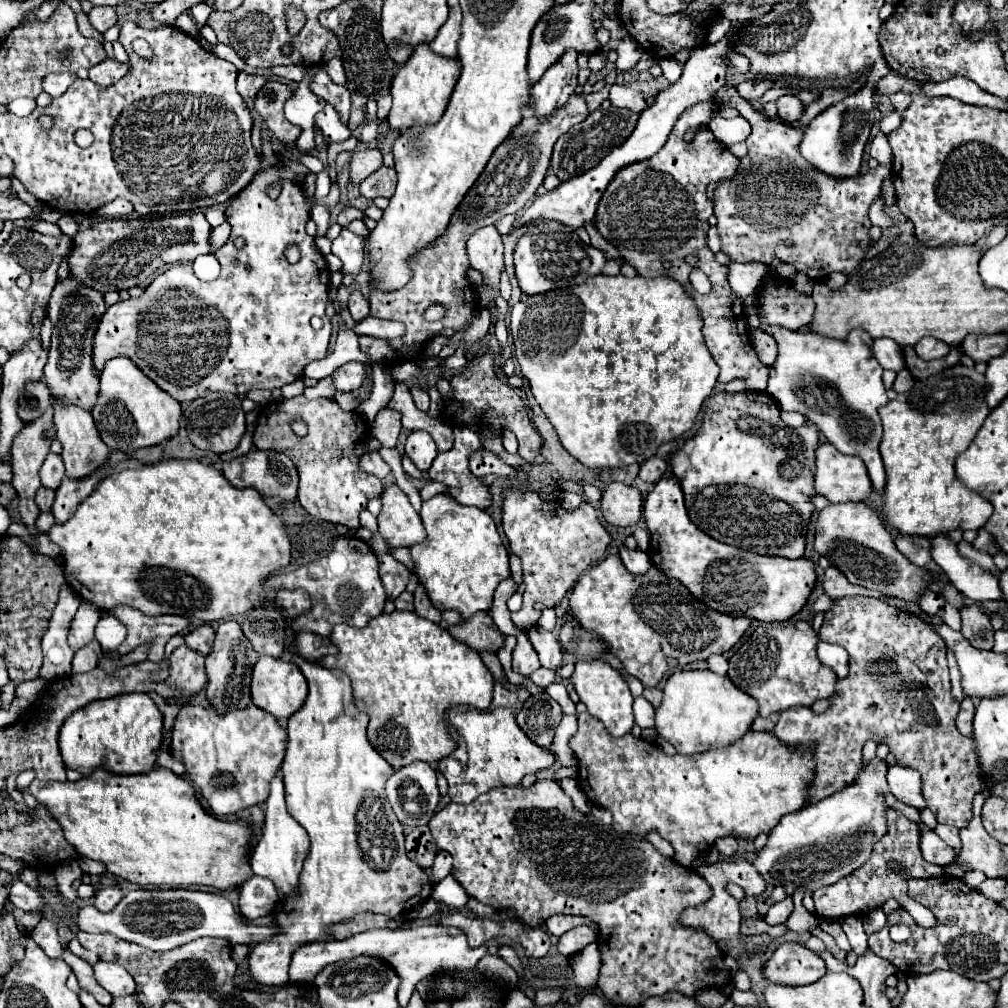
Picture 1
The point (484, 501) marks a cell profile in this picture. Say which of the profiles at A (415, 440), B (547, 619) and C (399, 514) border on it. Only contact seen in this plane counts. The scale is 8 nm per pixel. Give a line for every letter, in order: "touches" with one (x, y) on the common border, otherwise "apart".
A: touches (433, 461)
B: apart
C: apart

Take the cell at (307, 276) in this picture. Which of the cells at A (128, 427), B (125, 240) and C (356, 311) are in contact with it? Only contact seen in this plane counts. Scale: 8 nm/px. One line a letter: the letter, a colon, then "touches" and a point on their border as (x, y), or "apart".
A: touches (145, 376)
B: touches (181, 263)
C: apart

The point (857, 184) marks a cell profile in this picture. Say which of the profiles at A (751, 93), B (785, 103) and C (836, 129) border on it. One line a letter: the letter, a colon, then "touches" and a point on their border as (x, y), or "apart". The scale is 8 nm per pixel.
A: touches (743, 97)
B: touches (783, 121)
C: touches (818, 169)

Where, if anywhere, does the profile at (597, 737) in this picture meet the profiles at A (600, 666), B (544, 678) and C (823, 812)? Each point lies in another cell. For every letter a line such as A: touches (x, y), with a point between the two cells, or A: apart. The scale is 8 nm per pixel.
A: touches (605, 727)
B: apart
C: touches (786, 814)

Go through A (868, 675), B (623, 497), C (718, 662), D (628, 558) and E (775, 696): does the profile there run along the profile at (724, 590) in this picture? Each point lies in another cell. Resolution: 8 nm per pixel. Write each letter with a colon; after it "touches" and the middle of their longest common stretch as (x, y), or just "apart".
A: apart
B: touches (642, 506)
C: apart
D: touches (649, 557)
E: touches (772, 622)

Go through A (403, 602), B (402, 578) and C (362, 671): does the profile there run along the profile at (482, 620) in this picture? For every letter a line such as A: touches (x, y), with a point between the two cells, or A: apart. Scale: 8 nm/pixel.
A: apart
B: apart
C: touches (462, 642)

